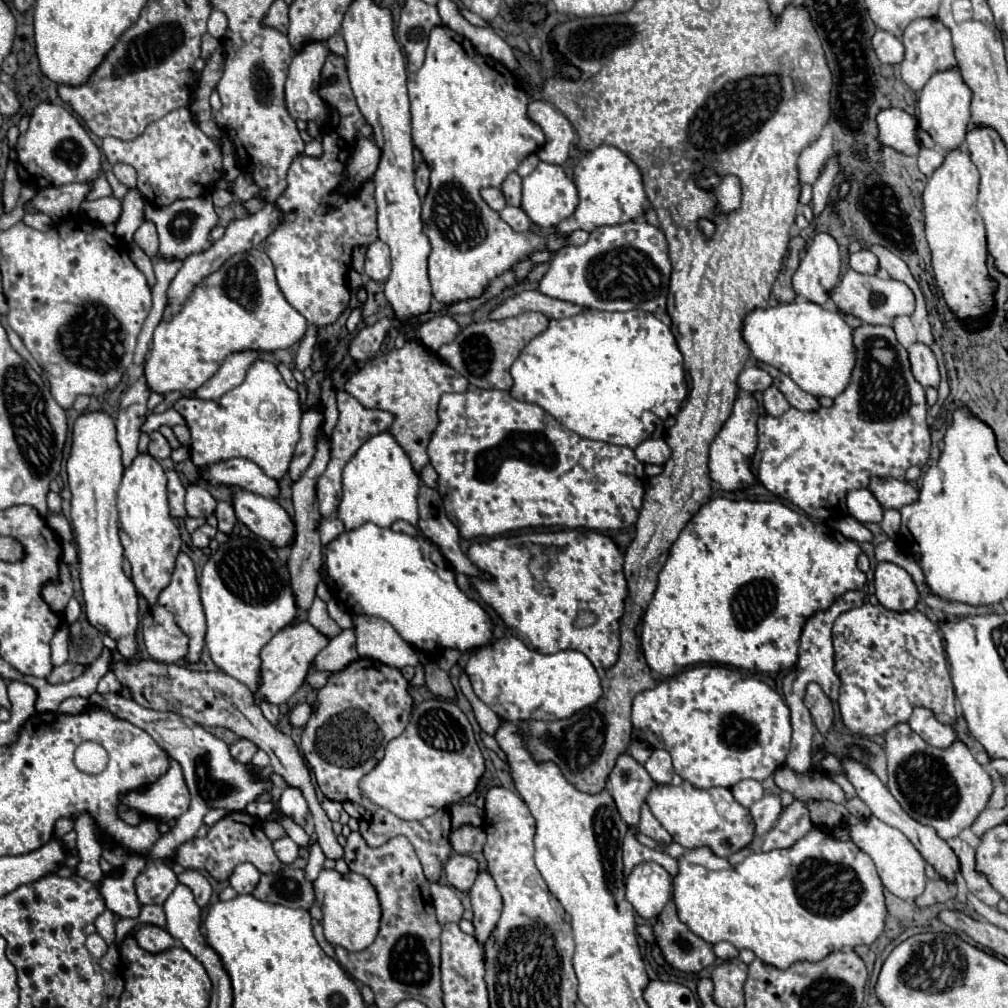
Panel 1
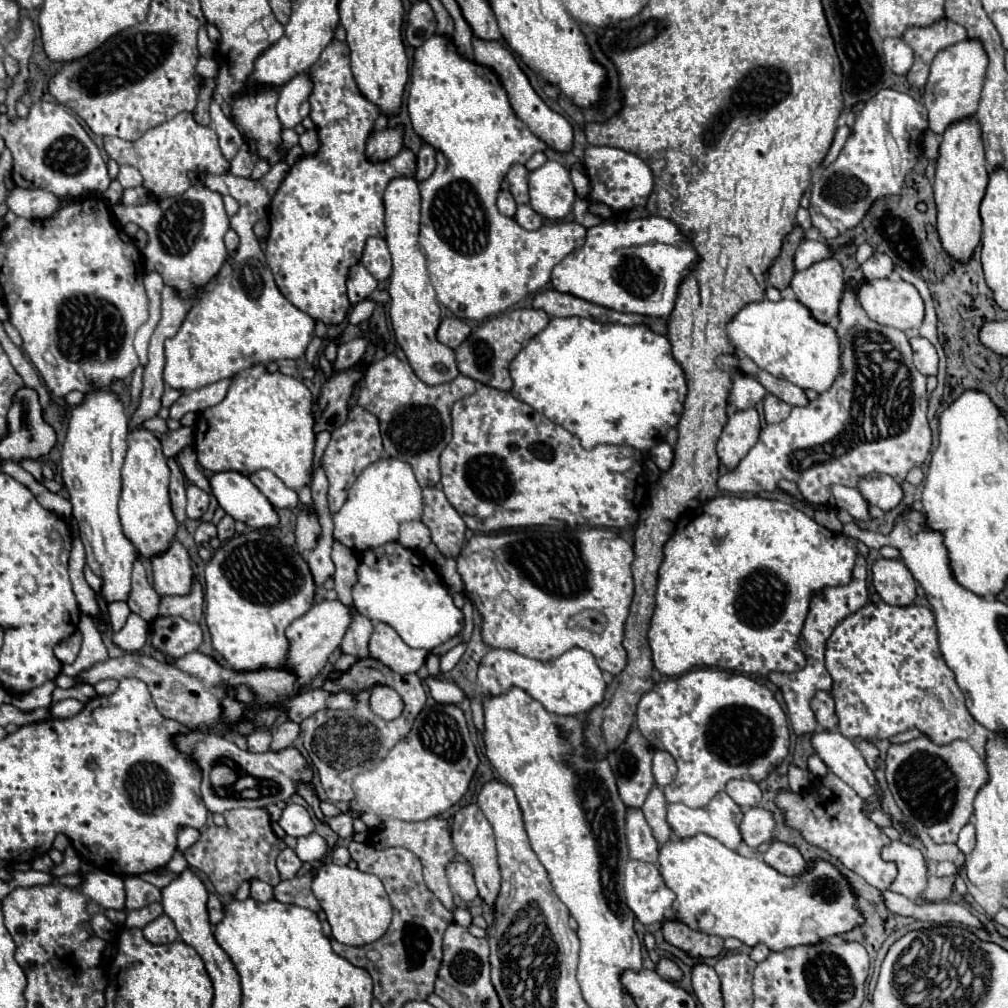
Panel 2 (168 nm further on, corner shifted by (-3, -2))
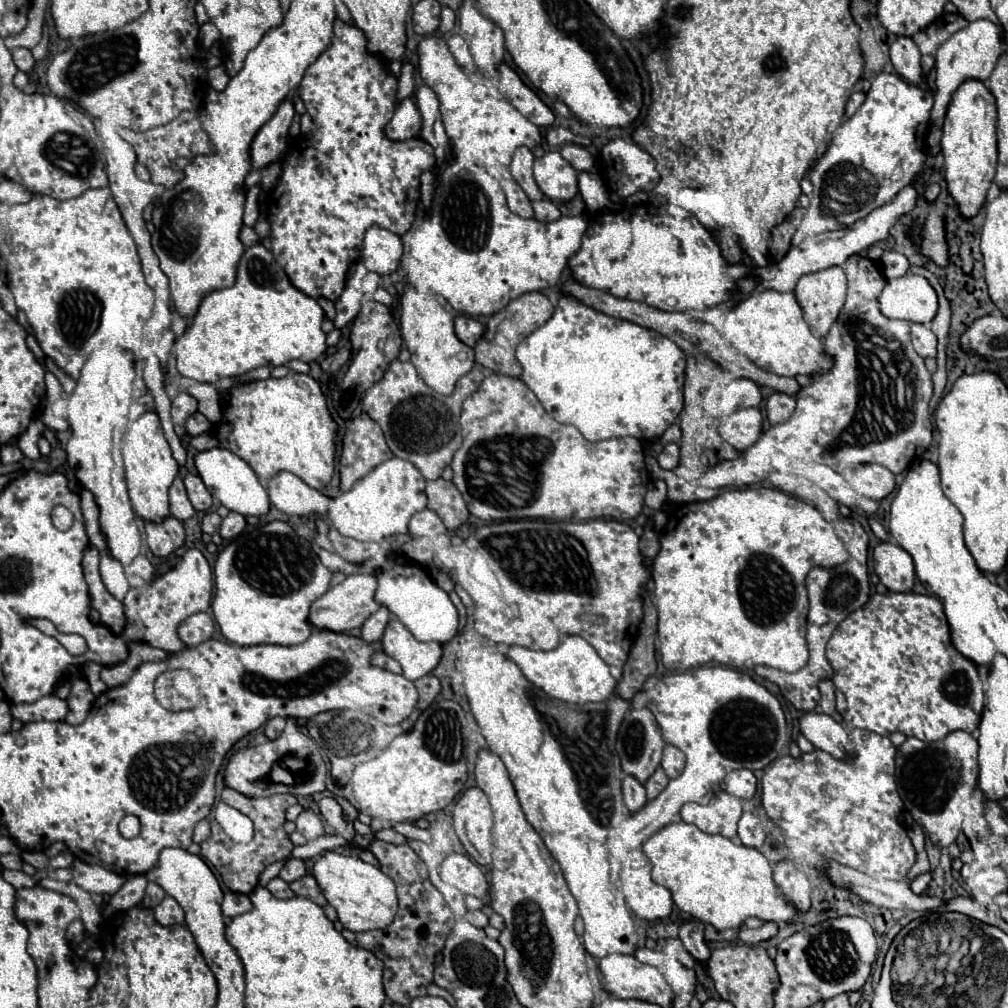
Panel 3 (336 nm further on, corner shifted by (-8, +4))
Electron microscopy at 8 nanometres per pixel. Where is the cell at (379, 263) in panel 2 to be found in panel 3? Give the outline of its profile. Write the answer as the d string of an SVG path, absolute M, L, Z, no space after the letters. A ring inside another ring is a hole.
M370 227L364 237L362 263L368 271L378 275L390 275L398 269L402 257L402 241L398 235L382 229Z

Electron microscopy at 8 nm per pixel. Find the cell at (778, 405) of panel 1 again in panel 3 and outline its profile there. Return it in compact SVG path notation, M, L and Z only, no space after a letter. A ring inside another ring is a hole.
M772 393L766 401L766 417L772 425L786 421L796 409L796 399L786 393Z

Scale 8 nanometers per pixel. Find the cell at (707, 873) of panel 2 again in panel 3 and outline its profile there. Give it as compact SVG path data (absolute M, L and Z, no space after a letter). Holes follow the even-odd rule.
M680 821L652 835L644 843L644 853L652 863L652 879L672 891L676 907L702 923L710 923L716 929L738 929L748 917L758 917L762 921L774 923L790 923L800 913L790 901L786 901L784 893L772 879L772 867L768 865L768 859L758 849L746 845L732 845L728 837L710 835L700 831L696 825Z

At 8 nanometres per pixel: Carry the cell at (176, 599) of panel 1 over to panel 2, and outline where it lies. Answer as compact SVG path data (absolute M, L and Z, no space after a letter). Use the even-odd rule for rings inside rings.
M171 541L165 553L151 557L153 587L159 595L187 595L191 591L193 571L187 549Z

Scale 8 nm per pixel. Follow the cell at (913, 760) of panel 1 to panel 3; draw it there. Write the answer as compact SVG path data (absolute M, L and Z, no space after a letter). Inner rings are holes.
M954 731L942 741L920 741L916 737L908 737L896 753L896 783L898 793L904 801L906 811L914 817L918 825L928 831L928 837L938 847L948 847L956 841L958 833L962 831L962 805L970 801L976 785L978 785L978 741L966 731Z

